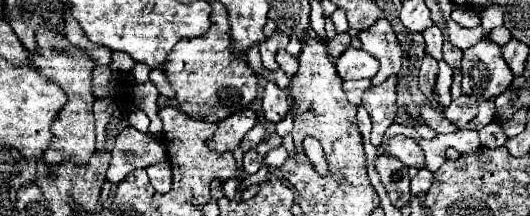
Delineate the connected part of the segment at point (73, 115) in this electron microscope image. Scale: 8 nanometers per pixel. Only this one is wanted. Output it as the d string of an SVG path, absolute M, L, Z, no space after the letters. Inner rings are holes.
M41 28L37 32L37 38L39 38L37 42L39 50L33 54L33 66L37 68L39 74L51 78L67 94L67 104L59 120L53 122L53 134L57 136L57 140L43 154L43 160L47 162L51 172L61 162L67 162L67 160L71 160L77 166L87 164L95 152L95 120L93 120L93 110L91 110L93 100L95 100L91 92L91 72L95 68L95 62L89 58L89 54L85 54L85 50L75 48L73 44L67 42L67 38L57 36L57 32L51 28ZM59 50L65 50L65 54L61 54Z

